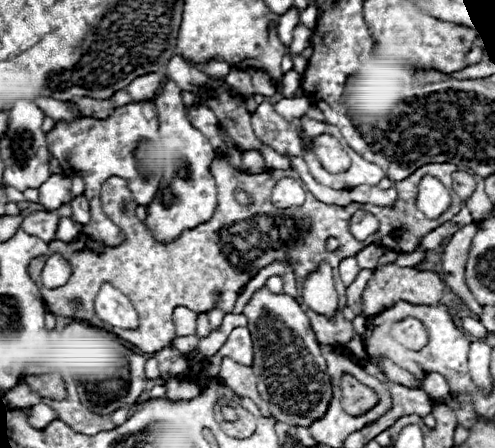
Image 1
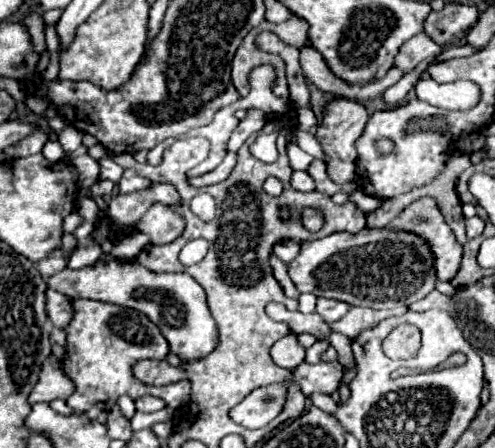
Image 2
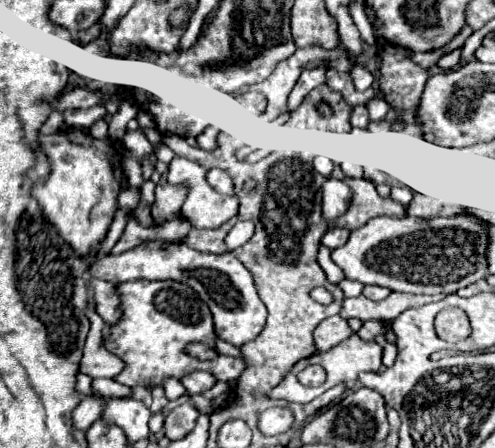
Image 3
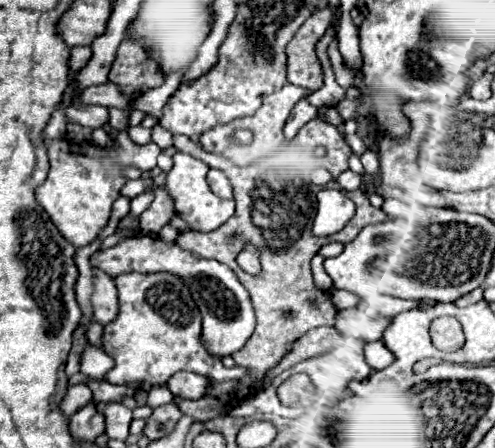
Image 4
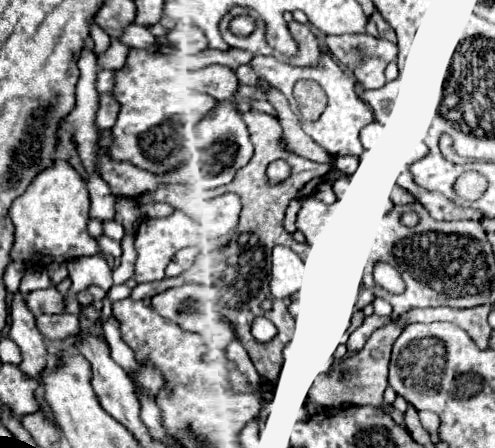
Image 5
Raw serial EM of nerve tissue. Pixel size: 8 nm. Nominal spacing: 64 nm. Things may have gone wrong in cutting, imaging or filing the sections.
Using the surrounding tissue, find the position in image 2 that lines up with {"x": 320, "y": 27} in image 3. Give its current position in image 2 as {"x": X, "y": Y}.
{"x": 261, "y": 73}

